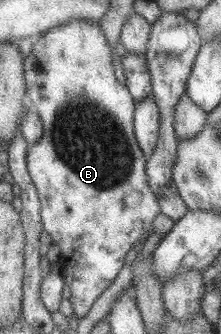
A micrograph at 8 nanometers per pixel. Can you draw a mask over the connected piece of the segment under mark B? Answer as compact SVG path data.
M72 20L61 26L54 26L47 32L33 39L32 50L29 55L23 59L23 72L26 82L26 103L33 107L42 122L42 137L34 145L29 146L25 155L25 164L29 178L33 187L37 190L37 197L40 206L40 219L42 230L45 230L57 245L60 252L60 258L57 260L62 270L64 283L70 288L70 297L68 300L72 304L73 314L81 318L89 312L89 307L95 299L113 282L117 272L123 266L125 254L143 238L148 237L154 232L153 219L160 213L160 206L153 193L145 181L146 170L143 160L144 154L141 152L136 138L134 137L132 116L134 113L134 100L129 94L126 86L119 84L117 78L113 75L111 64L111 49L107 47L107 41L103 37L103 31L100 29L97 20Z

